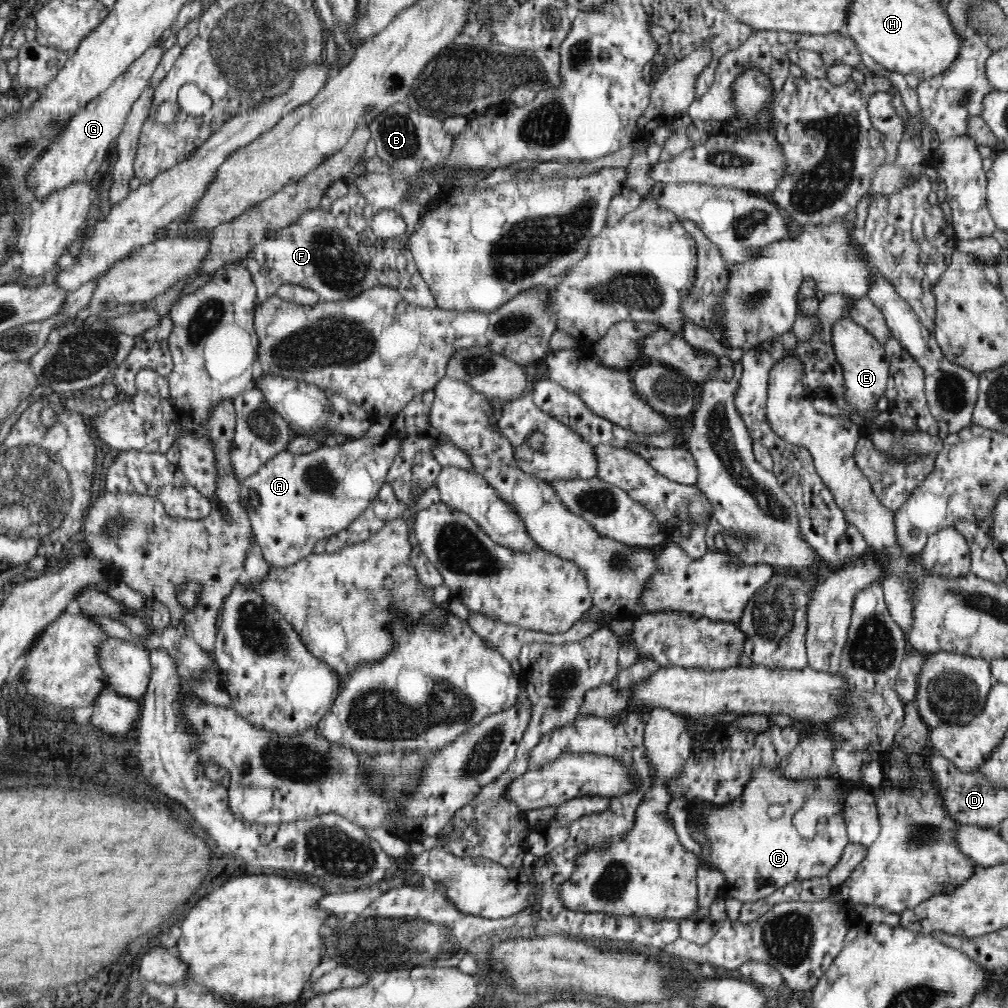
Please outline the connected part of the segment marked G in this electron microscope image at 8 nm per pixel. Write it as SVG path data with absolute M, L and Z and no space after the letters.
M154 43L140 58L137 58L104 92L89 102L84 109L74 114L74 117L57 138L56 144L50 146L48 152L40 158L31 181L37 185L38 202L56 188L79 180L92 180L104 156L109 151L108 146L121 133L131 106L138 100L142 91L148 86L154 70L158 68L165 53L164 44Z

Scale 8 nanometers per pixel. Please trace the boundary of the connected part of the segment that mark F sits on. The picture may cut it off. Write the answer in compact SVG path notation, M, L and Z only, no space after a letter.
M350 191L336 199L328 211L318 206L313 211L303 212L288 226L267 231L264 239L251 246L245 256L246 267L257 286L258 304L285 284L294 283L313 290L322 301L354 298L374 285L388 284L398 288L411 305L436 307L434 295L411 253L410 239L397 236L381 242L362 215L366 204L361 194Z

